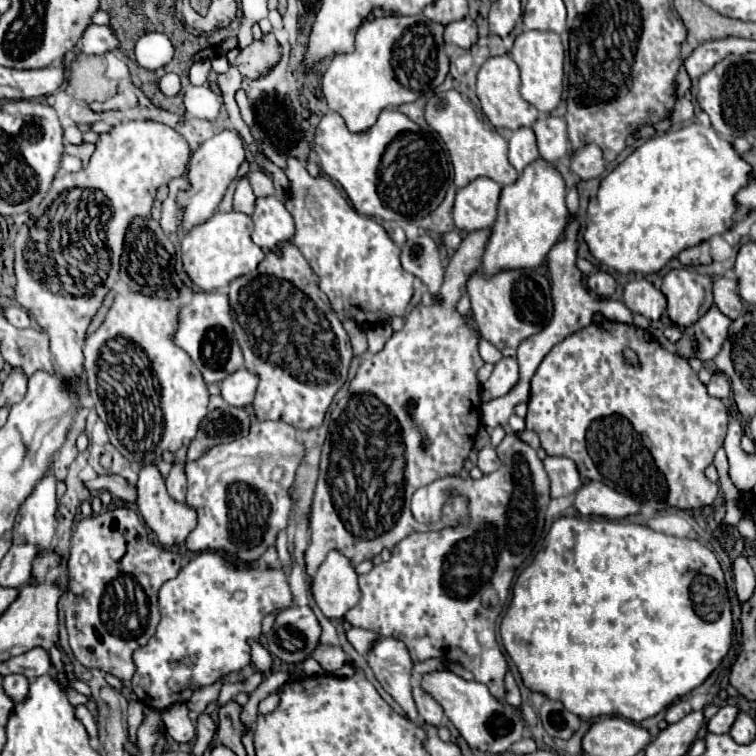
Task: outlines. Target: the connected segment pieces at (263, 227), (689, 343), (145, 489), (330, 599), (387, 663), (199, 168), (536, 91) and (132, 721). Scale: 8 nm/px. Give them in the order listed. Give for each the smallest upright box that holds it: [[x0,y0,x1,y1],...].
[[252,197,294,251],[656,305,732,361],[136,465,196,547],[312,553,358,619],[368,637,418,721],[178,129,246,229],[512,31,564,113],[128,699,144,743]]

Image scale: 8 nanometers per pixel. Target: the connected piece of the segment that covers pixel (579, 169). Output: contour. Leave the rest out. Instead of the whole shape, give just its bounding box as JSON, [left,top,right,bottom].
[570,145,606,181]

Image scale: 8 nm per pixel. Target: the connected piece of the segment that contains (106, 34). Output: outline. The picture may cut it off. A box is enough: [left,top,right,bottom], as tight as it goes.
[80,23,118,55]

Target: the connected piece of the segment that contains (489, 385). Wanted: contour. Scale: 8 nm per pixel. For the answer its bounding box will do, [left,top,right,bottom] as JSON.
[482,357,518,401]

